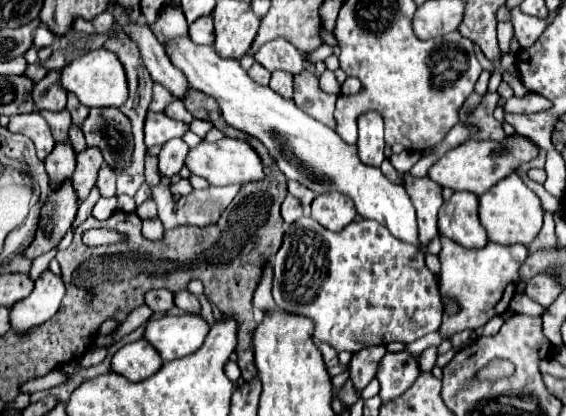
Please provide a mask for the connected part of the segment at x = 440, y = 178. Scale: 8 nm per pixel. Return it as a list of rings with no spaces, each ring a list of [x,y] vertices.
[[[508,136],[508,140],[502,140],[502,144],[494,140],[466,140],[464,144],[448,150],[444,156],[440,156],[428,170],[428,178],[434,180],[442,188],[450,190],[466,190],[476,196],[482,196],[492,184],[512,174],[522,162],[532,160],[538,156],[538,148],[530,144],[530,140],[522,140],[522,136]]]

